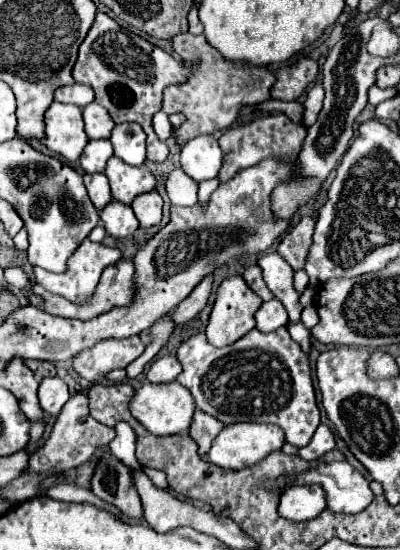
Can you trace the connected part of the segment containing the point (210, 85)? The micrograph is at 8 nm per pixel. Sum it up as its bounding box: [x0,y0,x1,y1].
[161,32,274,144]

